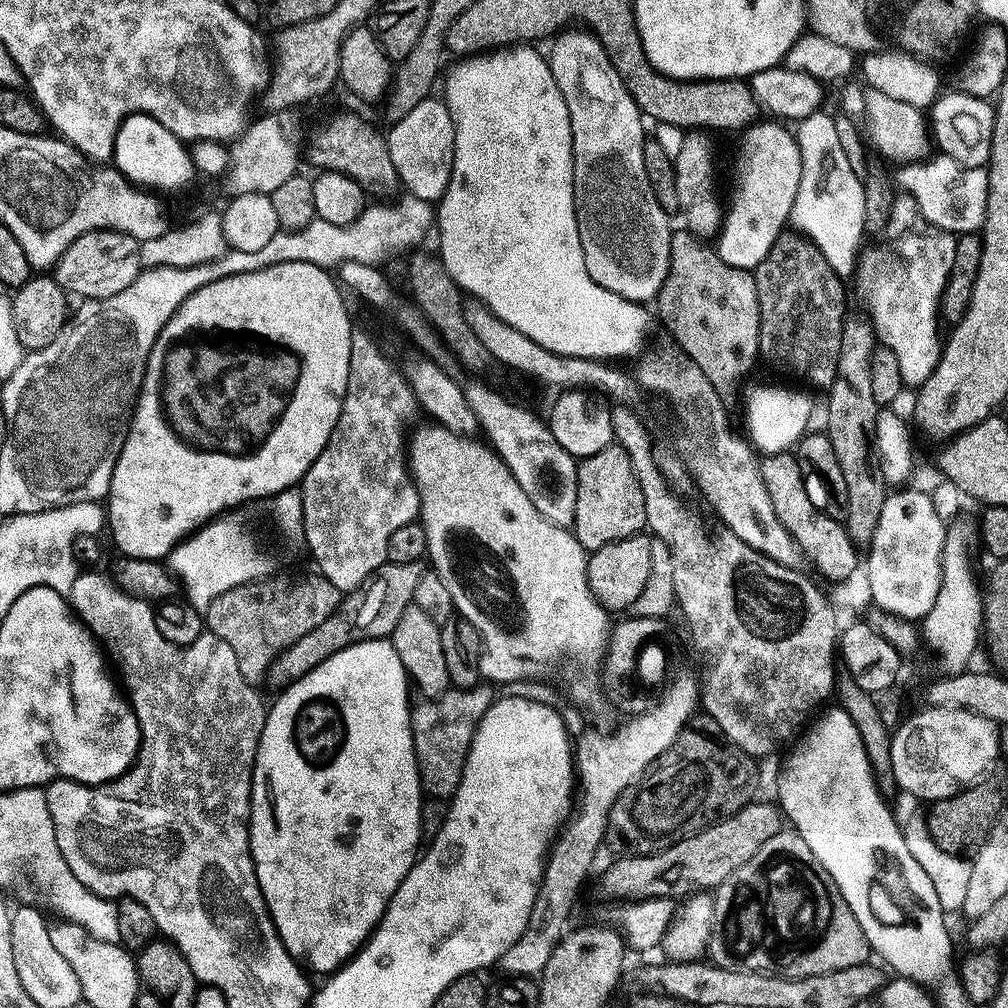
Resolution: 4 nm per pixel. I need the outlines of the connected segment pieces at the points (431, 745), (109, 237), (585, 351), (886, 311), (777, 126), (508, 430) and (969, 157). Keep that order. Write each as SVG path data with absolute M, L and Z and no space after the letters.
M481 684L472 689L451 689L437 700L417 697L412 704L412 737L419 762L421 788L432 799L451 799L464 777L465 764L476 731L496 700L495 689Z
M88 232L79 236L57 262L54 278L65 292L81 296L81 301L114 298L114 294L122 294L140 277L140 247L141 241L121 232Z
M516 46L502 47L499 50L492 50L485 54L477 54L460 62L452 72L447 75L448 78L448 97L446 103L450 114L454 118L454 126L456 127L456 153L454 154L454 162L452 163L452 181L448 183L448 189L444 195L444 199L438 204L438 236L440 232L440 251L438 256L443 260L446 270L453 276L454 282L469 297L479 300L490 311L501 319L502 322L513 327L514 330L520 331L537 343L538 346L544 347L546 350L553 352L556 356L569 356L572 359L588 359L603 362L618 362L623 356L636 356L640 352L640 347L648 340L648 311L647 307L630 302L626 298L622 298L618 294L610 294L610 290L606 290L602 286L598 286L594 282L594 278L590 278L590 274L586 270L586 258L582 254L582 238L578 234L578 222L576 221L576 195L574 194L574 134L570 126L570 110L566 106L566 98L562 98L562 90L558 90L558 82L552 73L551 63L547 59L544 60L535 52L532 46Z
M910 195L897 197L891 210L891 220L886 233L876 246L863 251L857 265L856 282L858 296L866 304L870 312L870 322L879 343L897 355L898 362L908 364L908 368L916 368L916 364L932 364L934 369L940 364L943 356L942 336L938 332L940 323L940 304L944 292L948 288L957 260L959 241L955 235L937 231L930 225L918 209L918 204Z
M776 120L759 121L743 133L734 166L734 190L716 249L727 265L754 272L791 223L802 182L802 154L795 133Z
M468 384L464 392L483 433L489 436L487 439L491 447L514 474L518 486L526 490L526 498L534 502L538 514L559 528L575 529L580 485L580 465L576 457L562 447L558 438L554 438L551 427L545 421L543 424L534 413L511 404L500 393L484 384Z
M953 90L949 96L941 95L930 109L930 131L935 145L964 168L987 169L991 164L995 125L996 109L988 100L967 96L959 90Z

